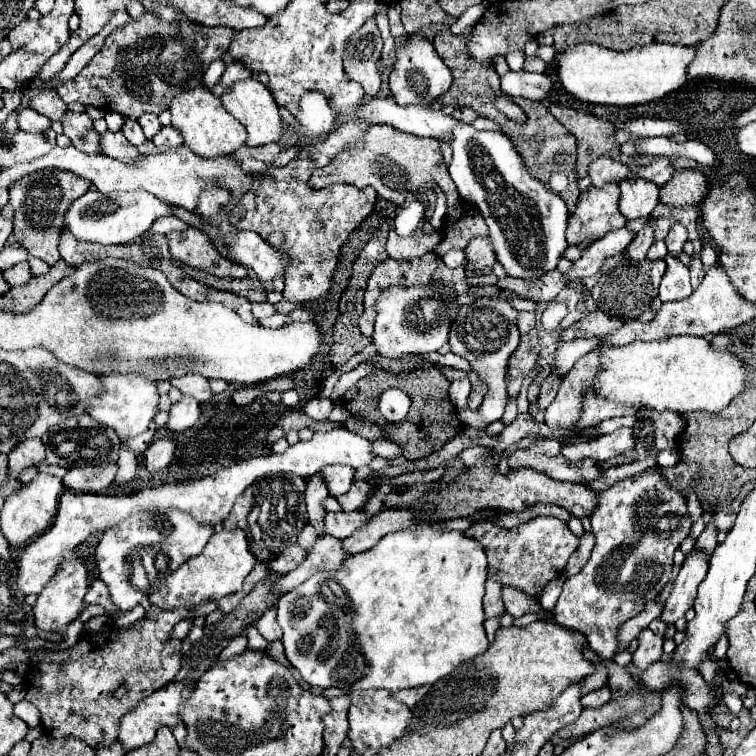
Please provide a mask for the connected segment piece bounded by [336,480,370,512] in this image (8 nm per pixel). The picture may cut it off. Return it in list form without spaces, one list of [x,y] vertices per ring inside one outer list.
[[[354,480],[352,486],[350,486],[350,490],[348,490],[346,494],[338,496],[336,500],[338,500],[338,504],[342,506],[342,510],[352,512],[352,510],[358,510],[358,508],[362,508],[362,506],[366,504],[366,494],[368,494],[368,490],[370,490],[370,486],[368,486],[366,482]]]

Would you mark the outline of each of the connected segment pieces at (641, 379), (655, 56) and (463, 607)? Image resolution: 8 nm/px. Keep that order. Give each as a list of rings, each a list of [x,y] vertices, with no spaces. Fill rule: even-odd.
[[[676,336],[676,338],[668,338],[668,340],[652,340],[652,342],[632,342],[628,346],[620,346],[620,348],[604,348],[600,344],[600,350],[602,350],[602,364],[600,364],[600,372],[596,376],[596,382],[594,382],[594,392],[598,396],[604,396],[608,400],[614,400],[614,402],[620,402],[624,404],[626,408],[632,406],[632,408],[642,408],[642,406],[648,406],[648,408],[654,408],[654,410],[674,410],[674,412],[692,412],[692,410],[698,410],[698,412],[720,412],[724,410],[724,406],[728,406],[734,398],[738,398],[738,394],[744,392],[746,388],[746,376],[748,376],[748,366],[742,362],[740,356],[736,356],[734,352],[726,350],[726,348],[716,348],[714,344],[710,344],[706,338],[698,338],[698,336]]]
[[[576,44],[556,54],[558,80],[568,94],[582,102],[602,106],[638,106],[676,92],[688,80],[688,66],[696,48],[678,44],[646,44],[626,52],[602,48],[598,44]]]
[[[422,522],[412,528],[400,530],[396,534],[386,534],[374,548],[362,554],[348,556],[344,564],[338,570],[330,572],[318,572],[310,580],[306,580],[302,586],[286,592],[278,604],[278,624],[284,632],[282,644],[286,658],[290,664],[300,672],[300,676],[310,684],[310,686],[320,686],[320,688],[330,688],[336,686],[344,692],[352,690],[366,690],[366,688],[386,688],[390,692],[398,692],[404,688],[416,688],[416,686],[426,686],[434,684],[446,674],[450,674],[456,666],[460,666],[466,660],[474,660],[478,654],[484,654],[488,650],[488,638],[484,632],[484,608],[482,608],[482,596],[484,596],[484,582],[488,574],[488,562],[486,562],[486,552],[482,550],[482,544],[466,532],[456,532],[456,530],[446,530],[440,526],[440,522]]]

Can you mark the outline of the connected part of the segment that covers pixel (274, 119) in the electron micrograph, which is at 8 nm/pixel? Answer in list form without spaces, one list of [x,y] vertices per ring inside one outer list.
[[[256,78],[234,82],[222,94],[220,100],[222,100],[222,106],[246,128],[246,132],[248,132],[246,146],[264,146],[264,144],[276,142],[282,136],[282,122],[280,122],[280,114],[278,114],[278,104],[272,98],[270,90],[262,82],[258,82]]]

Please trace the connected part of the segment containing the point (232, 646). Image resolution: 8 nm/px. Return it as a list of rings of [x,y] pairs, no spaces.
[[[246,628],[242,630],[242,634],[238,634],[236,638],[232,638],[230,640],[230,644],[220,652],[220,656],[218,658],[230,658],[230,656],[236,656],[236,654],[242,654],[244,650],[246,650],[246,646],[248,646],[248,636],[246,636]]]

